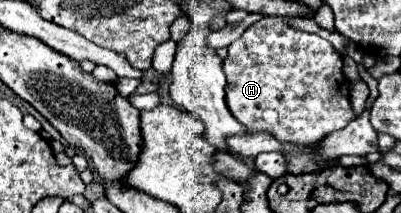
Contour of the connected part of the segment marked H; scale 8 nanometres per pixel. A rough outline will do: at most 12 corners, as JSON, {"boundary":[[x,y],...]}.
{"boundary":[[264,17],[228,47],[226,105],[298,147],[354,121],[342,55]]}

